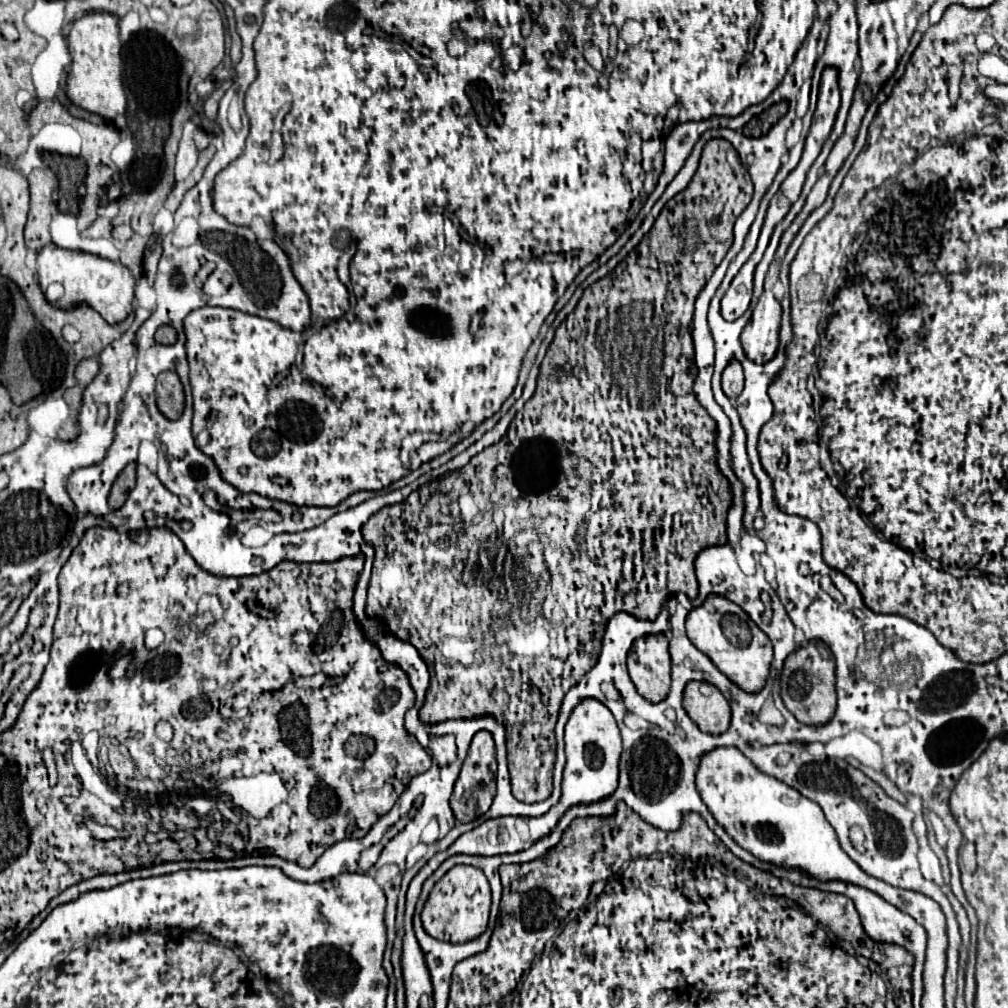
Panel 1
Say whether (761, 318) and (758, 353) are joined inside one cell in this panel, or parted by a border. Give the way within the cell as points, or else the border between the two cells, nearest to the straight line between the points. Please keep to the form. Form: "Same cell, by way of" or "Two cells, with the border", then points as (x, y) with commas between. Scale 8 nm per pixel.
Same cell, by way of (753, 336)

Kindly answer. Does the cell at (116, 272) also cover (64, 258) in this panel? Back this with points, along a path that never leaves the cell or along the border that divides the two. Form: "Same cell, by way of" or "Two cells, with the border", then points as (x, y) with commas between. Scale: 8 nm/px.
Same cell, by way of (90, 266)

